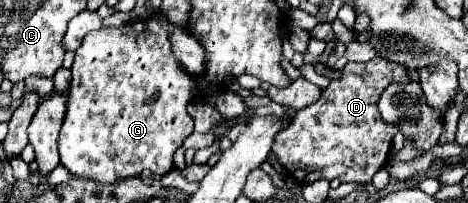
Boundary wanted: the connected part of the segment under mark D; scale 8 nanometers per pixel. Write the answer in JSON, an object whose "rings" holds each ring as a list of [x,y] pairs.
{"rings":[[[376,56],[364,64],[348,62],[342,70],[342,76],[334,78],[328,84],[328,88],[322,92],[320,100],[298,110],[298,114],[294,116],[290,126],[276,136],[276,156],[278,156],[280,164],[288,170],[288,174],[294,174],[294,180],[300,184],[304,184],[304,182],[312,184],[320,178],[326,178],[326,180],[340,178],[340,182],[372,182],[372,176],[384,168],[384,164],[388,160],[386,156],[392,146],[392,138],[400,130],[398,126],[392,126],[382,120],[382,116],[378,112],[378,100],[390,84],[408,84],[408,82],[410,82],[410,76],[408,76],[406,68],[402,68],[390,60]]]}

